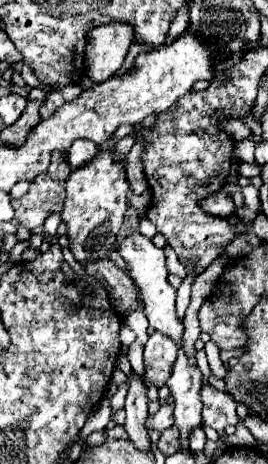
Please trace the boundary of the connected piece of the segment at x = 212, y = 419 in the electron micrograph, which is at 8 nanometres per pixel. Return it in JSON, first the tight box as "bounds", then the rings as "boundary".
{"bounds":[200,380,236,432],"boundary":[[[208,380],[202,384],[200,390],[202,396],[202,418],[204,418],[204,426],[210,426],[218,432],[224,432],[224,428],[228,424],[236,424],[236,402],[232,400],[232,396],[228,392],[220,392],[216,390]]]}

